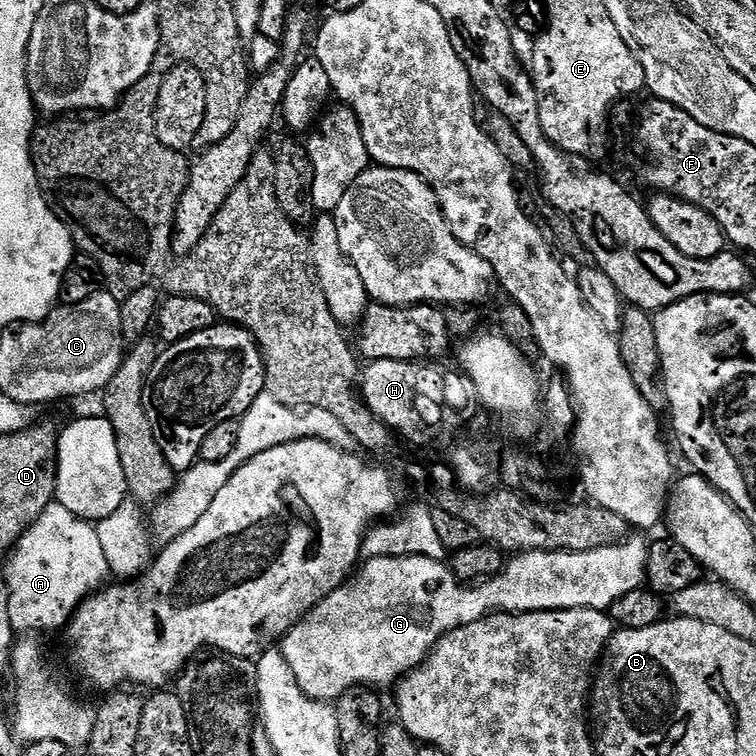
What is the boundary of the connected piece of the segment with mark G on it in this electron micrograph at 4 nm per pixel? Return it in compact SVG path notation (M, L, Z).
M632 534L619 544L602 546L598 550L521 552L513 555L497 576L468 583L460 581L444 560L425 556L374 558L367 561L350 582L334 589L284 635L282 651L298 686L302 686L311 700L336 702L356 685L392 686L403 680L413 668L419 668L438 641L449 632L470 622L478 622L493 612L557 612L575 608L593 608L602 612L611 609L622 594L630 594L630 590L645 583L649 541L640 536L643 535Z

